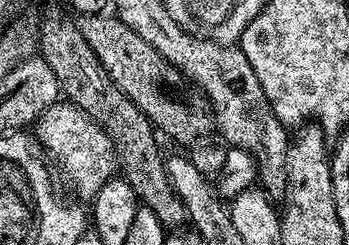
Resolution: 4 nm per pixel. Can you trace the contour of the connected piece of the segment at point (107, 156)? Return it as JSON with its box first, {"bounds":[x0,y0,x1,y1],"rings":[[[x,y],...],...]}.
{"bounds":[34,102,118,198],"rings":[[[57,102],[46,109],[39,120],[35,122],[34,136],[41,149],[49,157],[52,155],[64,167],[64,172],[72,179],[73,186],[85,198],[91,198],[98,190],[102,190],[105,182],[113,179],[118,168],[118,161],[116,148],[106,133],[98,126],[84,128],[84,124],[86,125],[86,117],[82,109],[67,102]]]}

